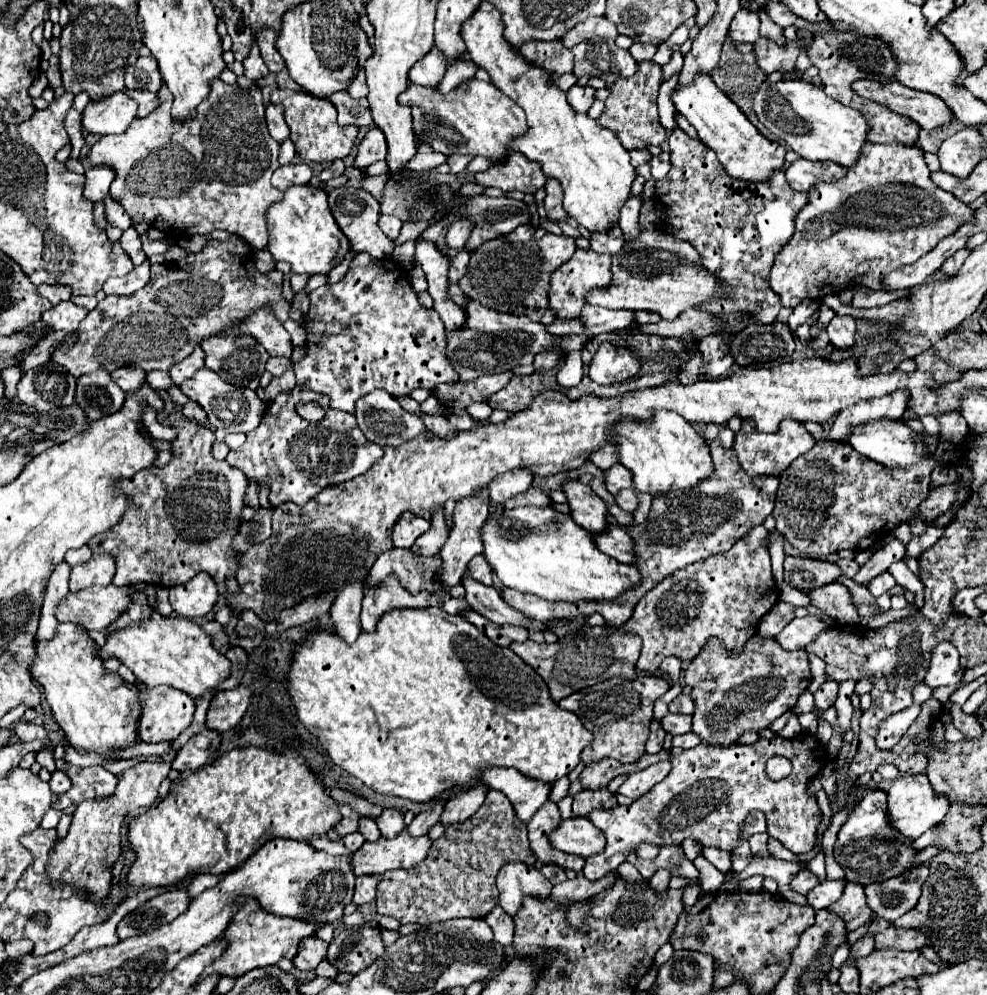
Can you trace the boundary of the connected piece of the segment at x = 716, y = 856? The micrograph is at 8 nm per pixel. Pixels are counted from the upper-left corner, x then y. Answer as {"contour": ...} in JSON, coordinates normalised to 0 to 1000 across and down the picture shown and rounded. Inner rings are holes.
{"contour":[[[713,851],[711,859],[717,861],[717,865],[723,867],[723,871],[729,873],[732,877],[738,877],[738,875],[740,875],[740,869],[742,869],[742,865],[740,865],[740,857],[736,857],[736,855],[727,855],[727,853],[721,853],[721,851]]]}

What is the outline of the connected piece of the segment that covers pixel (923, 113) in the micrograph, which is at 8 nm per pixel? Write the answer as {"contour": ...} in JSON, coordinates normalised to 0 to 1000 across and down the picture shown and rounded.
{"contour":[[[871,79],[863,83],[863,89],[875,99],[890,102],[890,106],[898,106],[902,112],[922,118],[934,130],[948,130],[967,120],[967,116],[952,97],[920,89],[910,81],[894,83],[894,81]]]}

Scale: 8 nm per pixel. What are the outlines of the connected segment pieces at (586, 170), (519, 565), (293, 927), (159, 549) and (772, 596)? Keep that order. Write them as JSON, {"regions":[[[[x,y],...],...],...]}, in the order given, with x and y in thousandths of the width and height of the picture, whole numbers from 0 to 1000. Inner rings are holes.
{"regions":[[[[490,1],[468,25],[468,39],[476,61],[494,71],[498,85],[523,102],[533,114],[535,132],[517,144],[517,152],[531,154],[537,162],[549,166],[553,178],[561,178],[571,190],[571,210],[596,232],[614,232],[626,220],[626,212],[638,198],[638,186],[644,178],[638,156],[624,134],[606,126],[604,120],[584,114],[573,102],[573,93],[559,85],[559,75],[533,61],[509,37],[509,13]]],[[[503,508],[488,530],[488,550],[492,566],[498,570],[511,590],[523,592],[527,596],[541,596],[555,604],[620,604],[648,584],[648,576],[642,568],[626,566],[620,560],[608,556],[594,532],[586,530],[575,516],[565,516],[559,510],[507,512],[507,508]]],[[[243,904],[243,916],[239,922],[233,926],[227,942],[231,944],[231,952],[225,958],[223,964],[219,964],[213,972],[207,974],[207,982],[213,978],[221,980],[247,980],[259,972],[270,972],[270,970],[280,970],[284,964],[298,964],[302,960],[304,946],[310,942],[320,942],[324,930],[314,930],[312,926],[298,926],[290,922],[282,922],[276,918],[270,918],[261,906]],[[316,932],[316,936],[314,936]]],[[[190,421],[174,425],[178,441],[174,443],[174,461],[168,469],[144,471],[130,481],[120,481],[120,495],[132,502],[132,510],[122,524],[89,544],[93,556],[111,556],[118,564],[116,588],[128,590],[136,586],[154,586],[160,590],[176,590],[193,584],[201,576],[211,576],[221,588],[227,588],[229,578],[237,578],[241,572],[241,558],[237,558],[233,546],[243,530],[243,514],[247,510],[245,499],[251,483],[243,471],[237,471],[229,463],[219,463],[213,455],[217,445],[217,433]]],[[[766,528],[736,556],[697,568],[669,584],[648,602],[642,618],[630,632],[650,642],[650,656],[644,670],[663,676],[673,660],[681,658],[689,664],[707,660],[719,640],[727,640],[738,654],[750,656],[756,644],[766,638],[768,624],[788,602],[790,594],[780,572],[778,534],[774,528]]]]}

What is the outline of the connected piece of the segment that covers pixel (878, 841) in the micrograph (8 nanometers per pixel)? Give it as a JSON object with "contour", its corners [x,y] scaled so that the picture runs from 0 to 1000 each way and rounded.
{"contour":[[[879,795],[873,805],[867,807],[859,823],[849,835],[849,843],[845,847],[845,863],[855,873],[857,883],[863,887],[871,887],[873,891],[881,887],[894,887],[902,881],[908,881],[920,875],[920,865],[930,855],[920,849],[918,843],[910,841],[908,835],[902,833],[898,825],[898,797],[896,795]]]}

